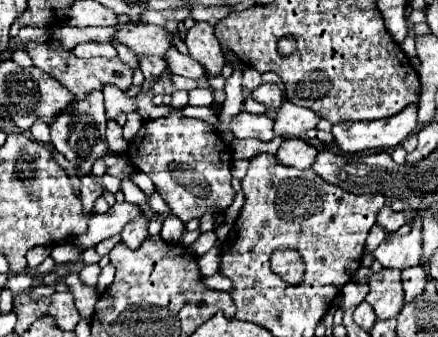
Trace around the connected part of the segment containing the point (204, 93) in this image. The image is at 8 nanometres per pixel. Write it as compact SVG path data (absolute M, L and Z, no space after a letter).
M203 88L189 91L188 98L191 106L211 106L214 101L211 90Z

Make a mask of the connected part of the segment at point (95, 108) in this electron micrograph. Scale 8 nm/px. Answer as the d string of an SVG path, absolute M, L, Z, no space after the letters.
M90 92L84 100L74 100L68 112L60 112L60 116L56 116L56 120L52 120L50 124L50 142L72 164L82 164L84 160L94 162L102 158L108 152L106 110L104 110L102 92Z

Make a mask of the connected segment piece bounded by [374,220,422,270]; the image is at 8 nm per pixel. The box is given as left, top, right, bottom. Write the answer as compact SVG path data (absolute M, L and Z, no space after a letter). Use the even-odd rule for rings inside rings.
M420 220L412 224L412 230L406 236L396 236L392 240L384 240L376 250L374 258L386 268L410 268L418 266L422 256L422 242L420 242Z

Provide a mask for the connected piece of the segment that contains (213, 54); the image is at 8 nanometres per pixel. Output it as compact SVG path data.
M196 22L184 36L184 42L188 46L188 54L204 64L208 74L218 76L224 66L224 54L222 48L214 36L214 26L208 22Z

